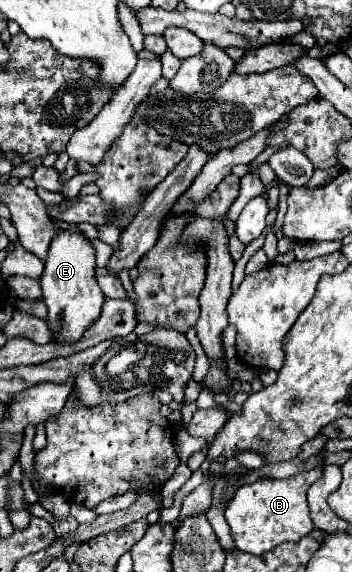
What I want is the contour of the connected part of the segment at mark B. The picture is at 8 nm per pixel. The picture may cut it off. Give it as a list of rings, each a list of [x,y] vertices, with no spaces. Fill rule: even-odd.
[[[313,468],[283,480],[257,480],[243,484],[225,508],[225,520],[231,526],[235,548],[249,554],[265,554],[281,542],[297,542],[313,530],[307,506],[307,490],[323,474],[323,468]]]

